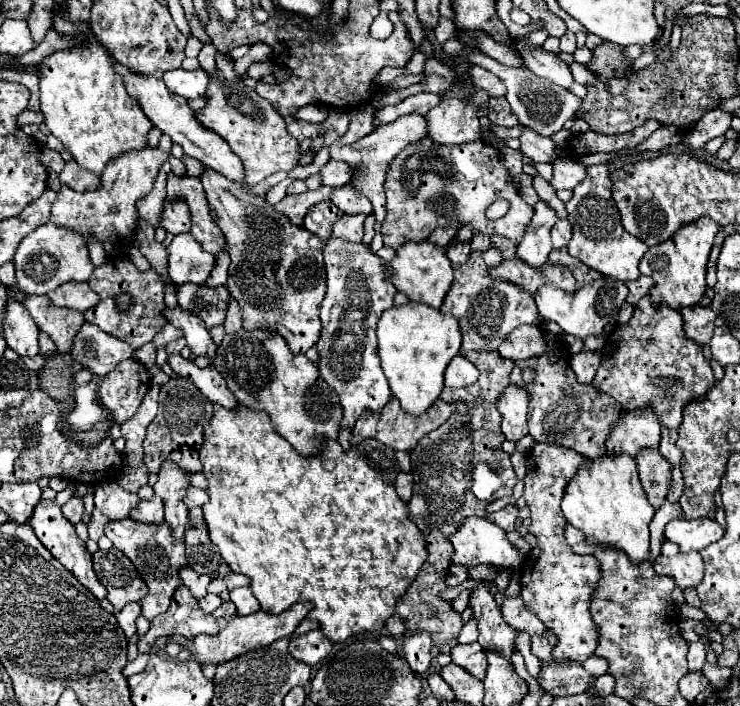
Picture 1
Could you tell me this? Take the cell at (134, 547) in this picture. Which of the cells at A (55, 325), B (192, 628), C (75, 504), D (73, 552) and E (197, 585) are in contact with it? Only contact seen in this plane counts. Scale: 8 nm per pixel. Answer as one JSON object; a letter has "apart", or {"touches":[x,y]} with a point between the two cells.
{"A":"apart","B":{"touches":[169,604]},"C":"apart","D":"apart","E":{"touches":[180,575]}}

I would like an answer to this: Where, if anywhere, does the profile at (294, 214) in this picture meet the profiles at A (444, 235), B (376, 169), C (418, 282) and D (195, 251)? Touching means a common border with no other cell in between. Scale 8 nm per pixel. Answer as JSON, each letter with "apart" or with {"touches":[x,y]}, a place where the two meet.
{"A":"apart","B":"apart","C":"apart","D":"apart"}

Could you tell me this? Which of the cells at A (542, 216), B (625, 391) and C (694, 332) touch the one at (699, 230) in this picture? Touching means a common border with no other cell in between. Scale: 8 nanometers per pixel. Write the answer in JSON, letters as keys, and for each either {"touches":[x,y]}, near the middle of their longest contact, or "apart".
{"A":"apart","B":{"touches":[663,302]},"C":{"touches":[689,306]}}

